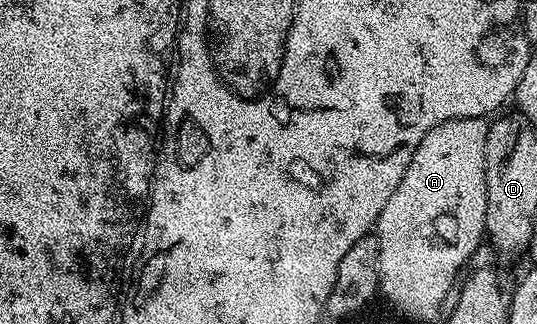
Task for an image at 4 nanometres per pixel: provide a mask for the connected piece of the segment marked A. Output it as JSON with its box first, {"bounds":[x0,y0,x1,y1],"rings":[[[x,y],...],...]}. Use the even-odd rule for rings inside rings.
{"bounds":[382,118,490,306],"rings":[[[457,118],[448,120],[416,148],[400,188],[392,192],[392,200],[384,204],[382,212],[382,279],[390,298],[400,296],[408,306],[443,306],[450,294],[450,278],[462,270],[465,262],[474,257],[475,250],[483,245],[486,233],[486,161],[484,148],[488,140],[490,122],[486,118]]]}

